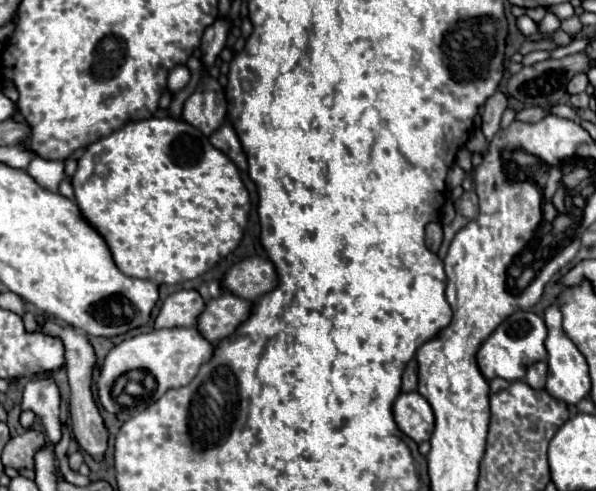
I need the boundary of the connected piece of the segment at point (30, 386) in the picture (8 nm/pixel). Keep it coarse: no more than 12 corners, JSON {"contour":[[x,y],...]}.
{"contour":[[50,375],[26,383],[20,407],[60,441],[60,391]]}

